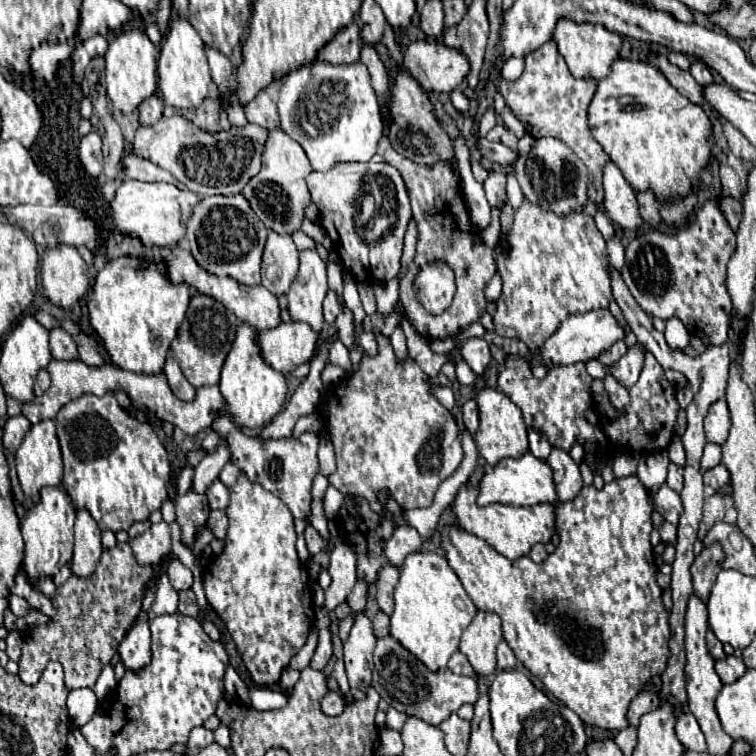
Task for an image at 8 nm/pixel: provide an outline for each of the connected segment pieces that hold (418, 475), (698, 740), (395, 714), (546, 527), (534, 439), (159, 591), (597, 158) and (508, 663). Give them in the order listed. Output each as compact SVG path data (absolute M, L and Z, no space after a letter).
M376 334L376 340L380 348L378 356L364 356L356 374L352 374L348 380L344 378L336 388L324 394L320 412L324 414L338 460L338 470L330 474L328 480L344 494L362 496L364 500L368 500L370 510L378 510L376 494L384 488L394 494L402 510L428 508L432 506L440 482L452 476L452 472L460 466L464 458L462 434L456 426L454 416L430 394L430 384L426 382L426 374L420 370L420 366L410 358L398 362L394 358L390 340L382 334Z
M682 712L676 720L676 736L682 742L686 750L694 752L706 752L706 740L704 734L696 722L696 718L690 712Z
M388 710L386 712L386 728L390 728L390 730L402 730L402 726L404 726L404 722L406 722L406 714L400 714L398 710Z
M462 486L454 500L454 512L458 516L460 528L468 530L470 534L484 538L496 552L506 552L508 560L526 556L530 548L538 542L546 544L556 534L556 506L554 504L536 504L530 508L516 508L506 504L488 504L484 508L476 506L476 488Z
M530 430L528 432L528 440L530 440L530 452L538 458L538 460L546 460L548 454L552 452L552 446L546 442L546 438L540 432Z
M166 556L162 562L160 580L158 580L156 590L154 590L154 604L152 604L154 614L174 614L178 608L178 592L170 586L168 574L166 574L170 560L172 560L172 556Z
M554 40L546 42L538 50L530 52L526 56L526 68L524 74L514 80L500 80L500 94L504 96L506 104L512 108L514 116L522 120L526 132L534 138L552 136L562 140L566 146L570 146L576 156L582 158L582 162L588 168L588 196L592 202L600 204L604 200L604 188L602 188L602 174L604 166L608 164L608 154L602 150L602 146L592 138L586 122L586 110L594 96L596 80L594 78L574 78L572 72L566 66L564 56L558 52L558 46Z
M502 640L498 646L498 670L510 670L514 666L516 666L516 656L508 646L508 642Z

